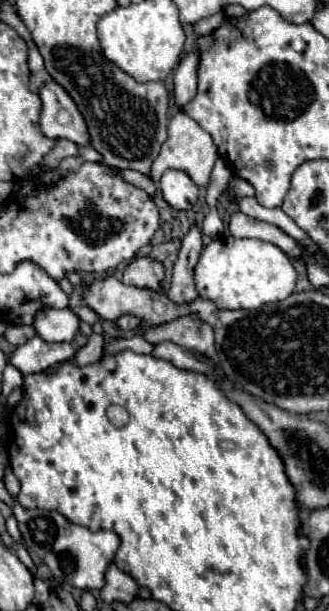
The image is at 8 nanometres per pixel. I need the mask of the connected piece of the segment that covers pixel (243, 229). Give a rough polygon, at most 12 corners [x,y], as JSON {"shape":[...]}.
{"shape":[[235,213],[229,221],[233,237],[269,241],[293,259],[301,247],[293,237],[269,225]]}

